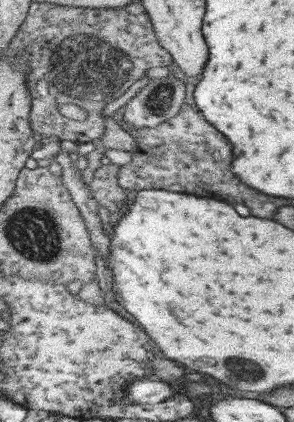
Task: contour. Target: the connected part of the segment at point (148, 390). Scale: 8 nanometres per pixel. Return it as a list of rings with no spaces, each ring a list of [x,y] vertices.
[[[144,378],[140,382],[136,380],[124,387],[126,387],[126,398],[124,399],[128,399],[129,404],[158,405],[166,402],[175,394],[171,383],[154,378]]]

